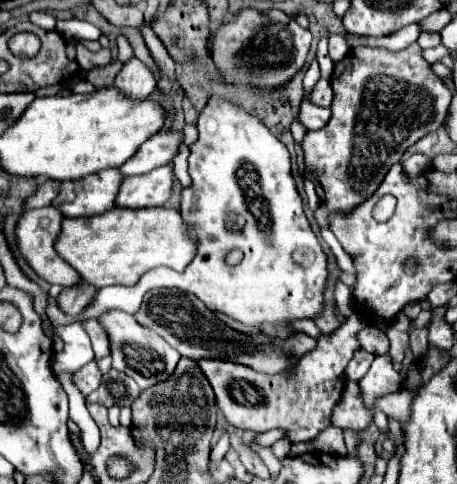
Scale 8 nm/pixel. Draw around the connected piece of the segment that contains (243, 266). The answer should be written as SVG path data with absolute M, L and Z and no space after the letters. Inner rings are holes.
M213 98L197 120L199 138L189 146L189 176L191 186L181 190L179 198L179 212L185 224L185 234L195 240L197 244L197 256L191 260L191 264L183 272L157 272L151 270L139 278L135 286L109 286L101 288L95 302L85 310L85 314L67 326L53 328L55 334L63 338L63 350L55 354L53 358L53 372L57 376L65 372L77 372L81 366L85 366L89 360L94 359L94 351L89 336L81 328L81 322L87 318L97 318L105 310L119 308L123 312L137 312L141 306L143 296L153 288L179 288L183 292L195 294L209 310L225 312L233 318L237 318L243 324L259 326L265 334L271 338L275 336L289 336L293 330L289 330L285 324L289 320L297 318L313 318L321 312L323 302L323 290L325 290L325 276L327 276L327 258L311 232L311 226L303 212L303 200L297 192L295 180L291 176L291 164L289 164L289 152L283 142L279 142L255 116L243 112L241 108ZM231 250L241 250L243 260L237 266L229 266L225 262L227 254Z

